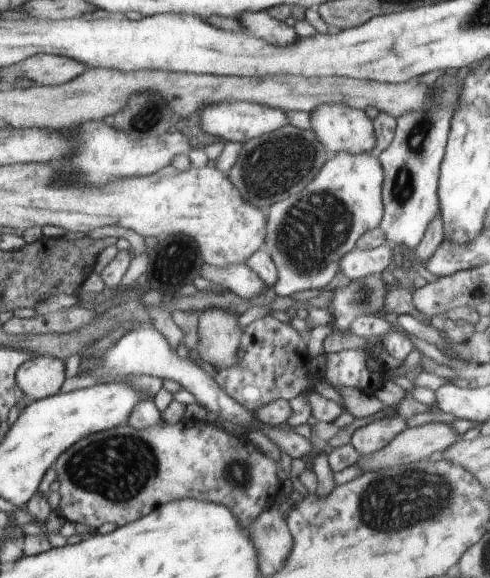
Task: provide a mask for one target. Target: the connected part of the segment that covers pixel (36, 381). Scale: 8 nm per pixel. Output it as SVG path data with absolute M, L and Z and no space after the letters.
M51 356L27 361L17 374L20 394L36 400L58 395L66 381L66 363Z

